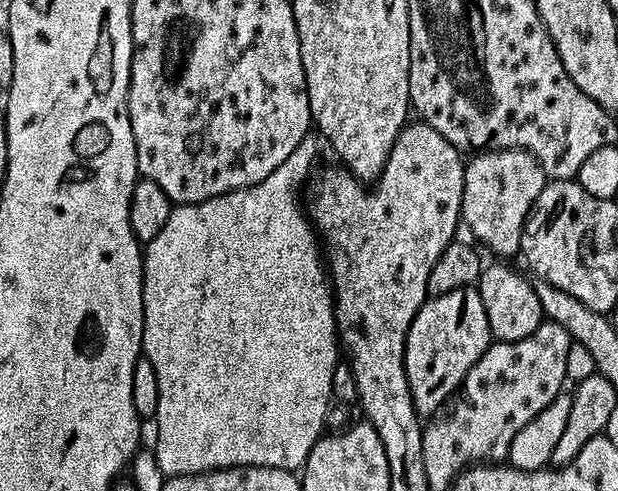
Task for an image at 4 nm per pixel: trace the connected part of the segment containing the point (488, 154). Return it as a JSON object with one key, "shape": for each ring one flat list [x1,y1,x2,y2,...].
{"shape":[[488,150,466,162,462,222,494,254,515,254,522,249,522,229,536,196,547,184,545,172,527,150]]}

